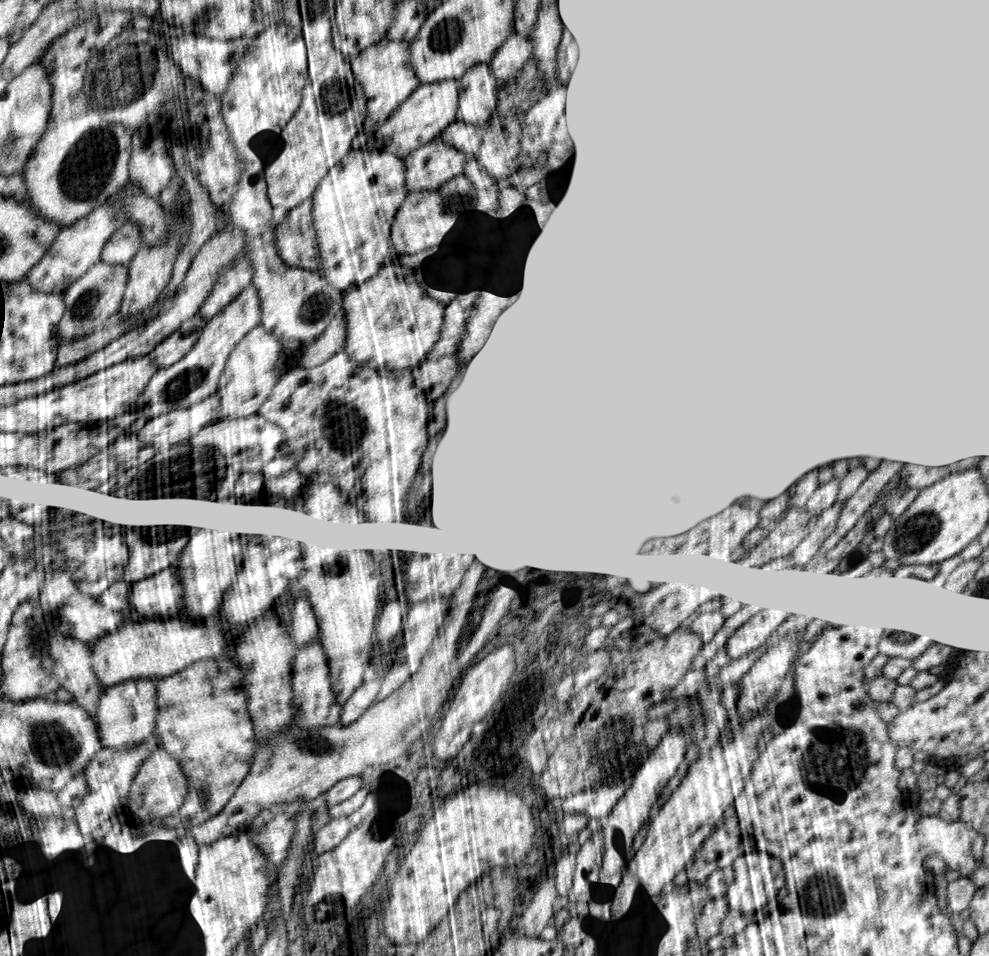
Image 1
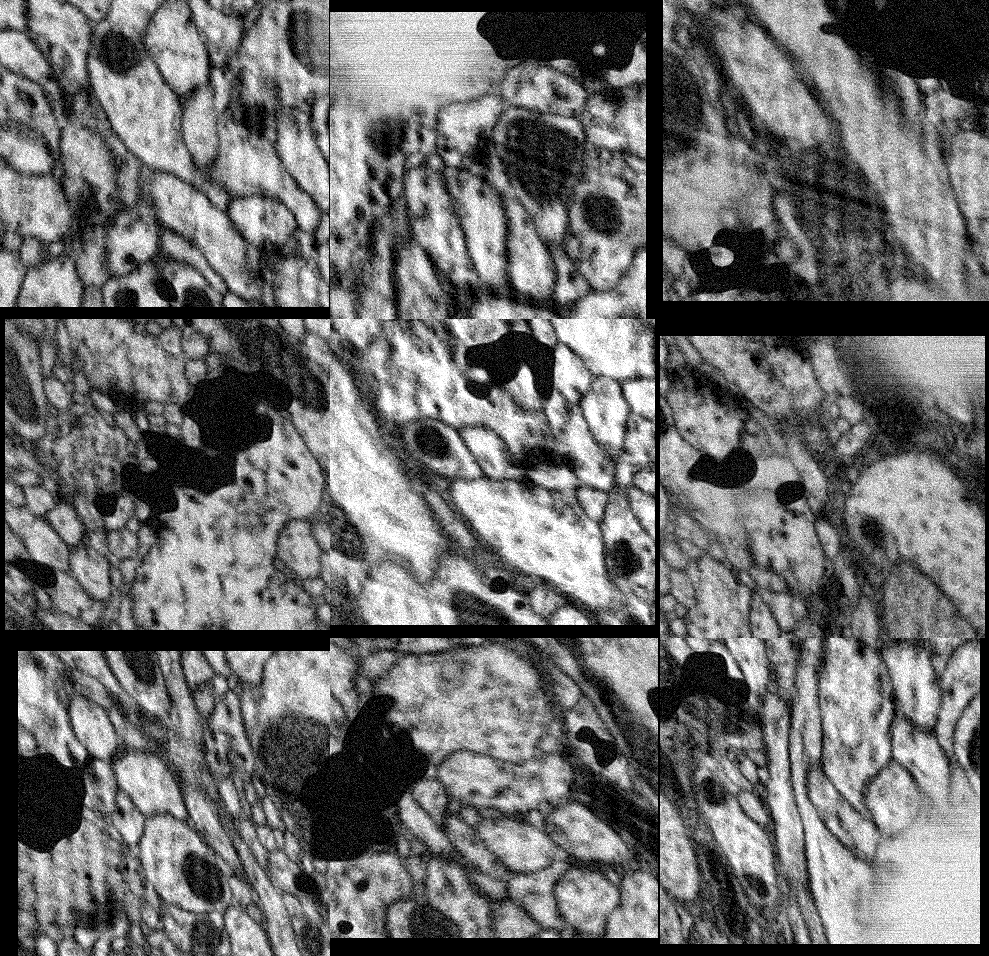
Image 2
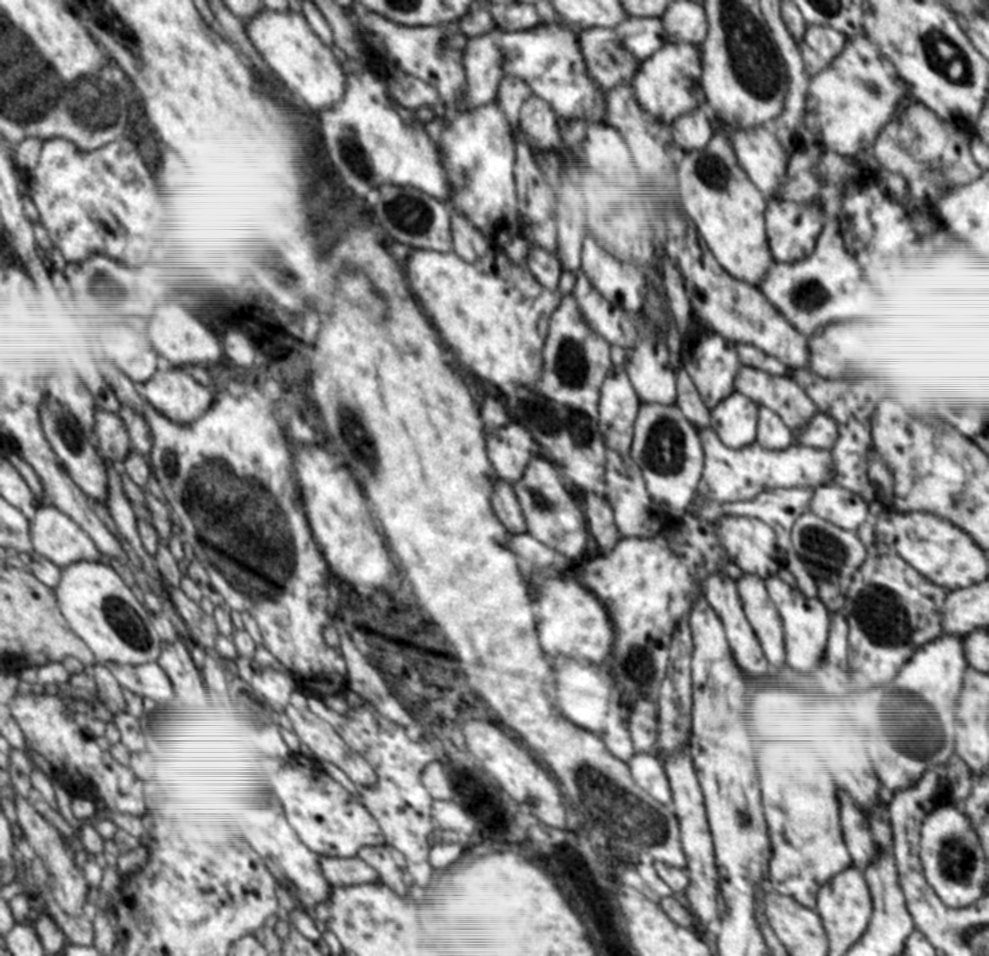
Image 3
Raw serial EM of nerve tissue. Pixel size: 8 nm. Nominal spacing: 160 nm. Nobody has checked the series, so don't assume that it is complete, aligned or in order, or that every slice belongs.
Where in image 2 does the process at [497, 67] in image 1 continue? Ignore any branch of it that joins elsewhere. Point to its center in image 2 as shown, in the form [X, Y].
[565, 372]

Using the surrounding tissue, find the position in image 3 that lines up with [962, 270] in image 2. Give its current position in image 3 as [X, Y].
[556, 719]

